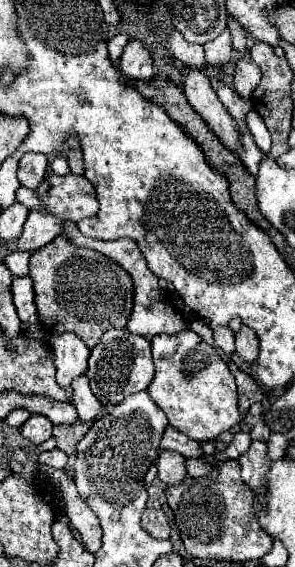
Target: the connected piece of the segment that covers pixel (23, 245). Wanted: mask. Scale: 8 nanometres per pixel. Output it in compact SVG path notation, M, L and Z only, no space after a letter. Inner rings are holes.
M67 173L67 175L47 175L41 181L41 187L35 191L39 201L43 201L43 211L31 211L29 219L25 223L25 229L21 233L21 237L17 239L17 247L21 251L37 251L41 247L45 247L47 243L51 243L57 235L61 235L63 231L63 223L71 221L77 223L85 217L93 217L99 211L99 203L95 199L95 189L91 187L91 183L83 177L83 175L75 175L75 173Z

